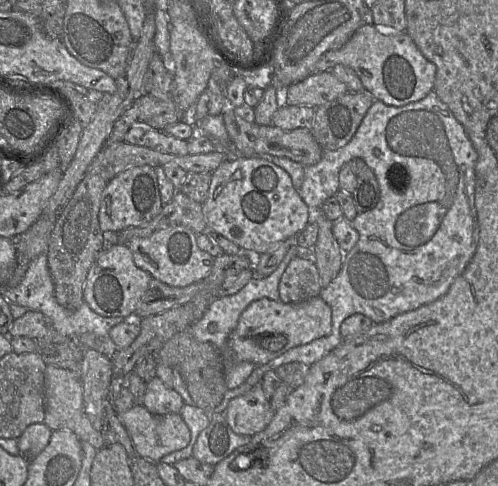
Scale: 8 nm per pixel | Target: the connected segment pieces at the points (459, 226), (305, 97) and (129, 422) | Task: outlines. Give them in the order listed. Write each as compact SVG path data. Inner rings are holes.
M432 90L423 99L405 106L389 106L375 100L352 139L343 147L334 151L324 151L320 161L304 166L304 179L298 190L300 197L313 211L339 191L340 169L355 158L361 158L375 174L380 186L380 201L376 207L358 215L351 221L359 234L355 246L344 253L342 268L338 275L319 296L331 307L332 330L328 336L317 338L307 344L293 347L266 364L254 365L248 361L234 358L228 347L228 340L237 326L242 312L254 301L261 298L280 300L278 285L289 262L297 257L297 244L294 243L283 260L269 276L254 276L242 289L233 295L215 299L208 307L212 319L209 331L213 332L209 342L214 344L223 355L227 392L217 406L217 413L224 413L228 402L248 392L260 384L269 370L276 370L285 363L301 362L311 366L331 350L342 343L341 323L353 314L363 314L374 324L419 308L442 297L451 284L462 274L475 253L479 240L478 217L475 207L475 166L478 154L466 134L463 126L456 120L450 109Z
M331 71L312 73L287 89L286 104L317 108L347 93L348 87Z
M135 404L129 410L118 415L131 439L135 454L152 462L158 463L162 457L181 450L190 443L190 430L180 413L156 416L142 404Z

